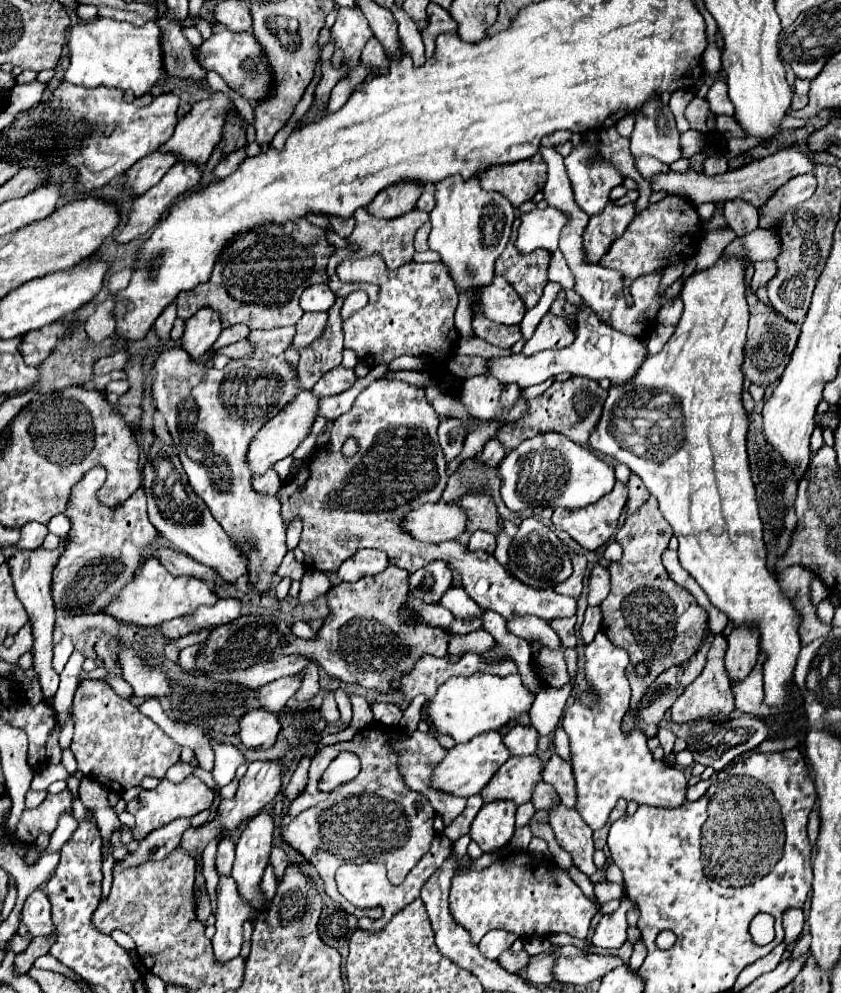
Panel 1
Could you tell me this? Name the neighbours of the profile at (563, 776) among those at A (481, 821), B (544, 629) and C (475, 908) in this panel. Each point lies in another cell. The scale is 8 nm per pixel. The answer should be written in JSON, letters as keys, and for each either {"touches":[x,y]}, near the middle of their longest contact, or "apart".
{"A":"apart","B":"apart","C":"apart"}

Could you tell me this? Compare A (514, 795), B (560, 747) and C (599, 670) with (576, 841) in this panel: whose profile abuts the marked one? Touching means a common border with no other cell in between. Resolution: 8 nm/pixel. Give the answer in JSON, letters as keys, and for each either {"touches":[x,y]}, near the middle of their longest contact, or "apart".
{"A":"apart","B":"apart","C":{"touches":[582,819]}}

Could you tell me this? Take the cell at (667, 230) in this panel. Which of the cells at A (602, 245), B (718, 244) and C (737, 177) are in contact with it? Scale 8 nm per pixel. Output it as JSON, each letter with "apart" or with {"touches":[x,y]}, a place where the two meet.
{"A":{"touches":[615,239]},"B":{"touches":[700,242]},"C":{"touches":[685,196]}}

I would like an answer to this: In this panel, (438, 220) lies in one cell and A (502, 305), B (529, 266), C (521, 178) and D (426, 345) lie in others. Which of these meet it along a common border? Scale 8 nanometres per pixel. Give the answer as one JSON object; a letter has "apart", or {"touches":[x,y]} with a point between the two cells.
{"A":{"touches":[484,289]},"B":{"touches":[501,254]},"C":{"touches":[496,193]},"D":{"touches":[449,276]}}

